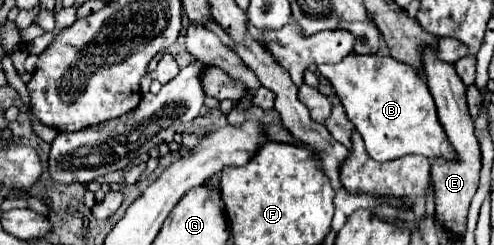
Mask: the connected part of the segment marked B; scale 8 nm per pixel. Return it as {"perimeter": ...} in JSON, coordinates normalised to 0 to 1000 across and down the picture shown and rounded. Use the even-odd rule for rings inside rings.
{"perimeter":[[[709,220],[684,261],[648,261],[644,294],[668,327],[709,498],[737,563],[741,612],[761,661],[785,661],[826,629],[923,653],[923,612],[915,612],[899,547],[862,327],[826,261],[802,253],[794,229]]]}

